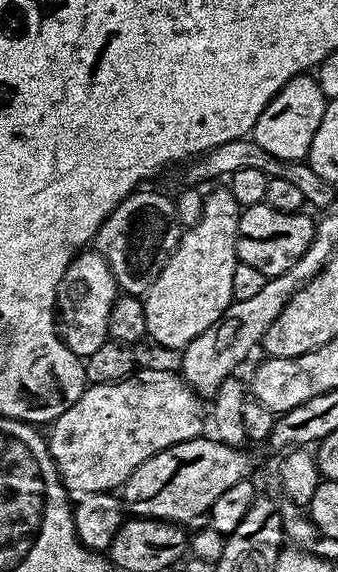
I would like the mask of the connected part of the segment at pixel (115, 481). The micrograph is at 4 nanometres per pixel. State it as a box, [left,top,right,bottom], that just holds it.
[49,368,205,496]

